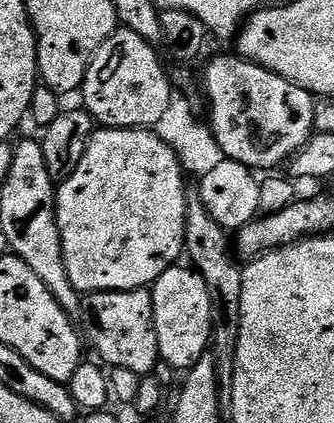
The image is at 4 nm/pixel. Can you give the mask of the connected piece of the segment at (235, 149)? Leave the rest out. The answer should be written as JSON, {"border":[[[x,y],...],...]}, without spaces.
{"border":[[[238,54],[217,56],[203,75],[203,87],[211,106],[210,131],[224,156],[235,163],[263,173],[279,169],[311,140],[315,131],[316,96]]]}

